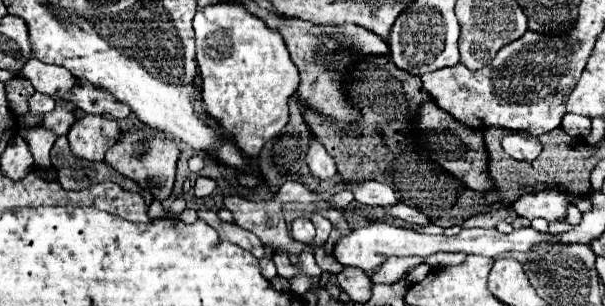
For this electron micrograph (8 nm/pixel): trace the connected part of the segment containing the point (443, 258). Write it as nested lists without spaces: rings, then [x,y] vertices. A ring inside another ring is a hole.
[[[438,252],[435,255],[431,255],[429,259],[425,259],[425,263],[429,263],[431,267],[443,267],[443,265],[457,265],[466,258],[464,253],[450,253],[450,252]]]

